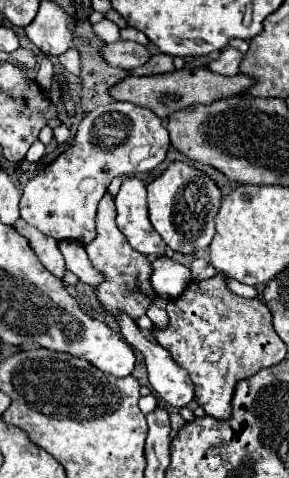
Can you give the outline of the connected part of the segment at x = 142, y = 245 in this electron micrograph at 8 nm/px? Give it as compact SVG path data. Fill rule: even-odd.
M127 177L117 195L117 227L127 243L149 259L165 255L165 243L149 221L145 183L137 177Z

